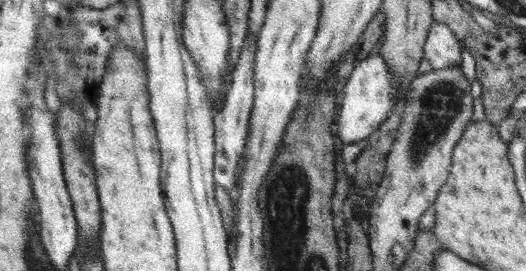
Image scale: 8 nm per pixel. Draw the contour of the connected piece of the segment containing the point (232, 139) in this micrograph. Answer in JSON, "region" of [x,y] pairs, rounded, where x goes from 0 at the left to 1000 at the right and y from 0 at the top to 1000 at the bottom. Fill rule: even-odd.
{"region":[[[466,144],[452,229],[441,266],[439,306],[432,332],[426,384],[418,410],[407,424],[409,472],[409,565],[405,605],[405,653],[409,679],[428,694],[433,716],[441,716],[447,694],[447,649],[451,605],[458,594],[458,576],[466,561],[466,524],[473,491],[473,435],[477,399],[483,384],[483,240],[485,192],[489,188],[489,151],[477,155]]]}

